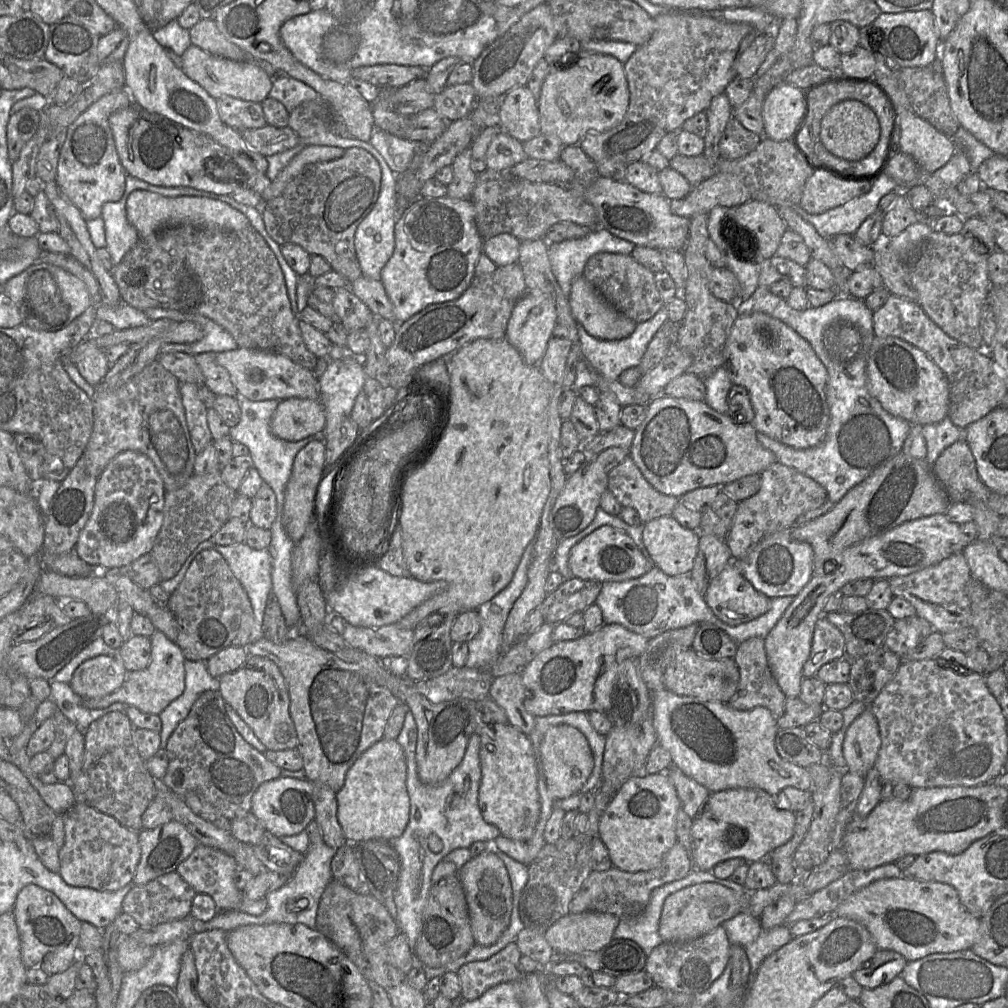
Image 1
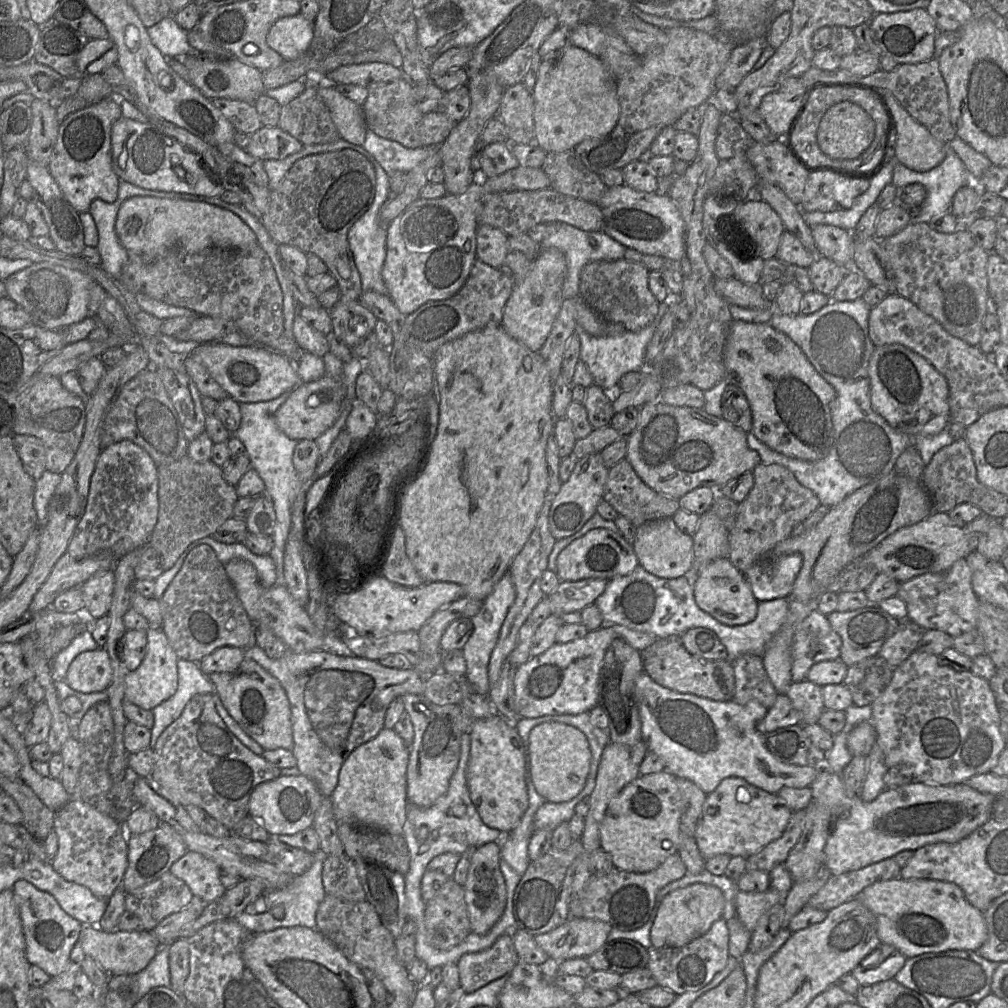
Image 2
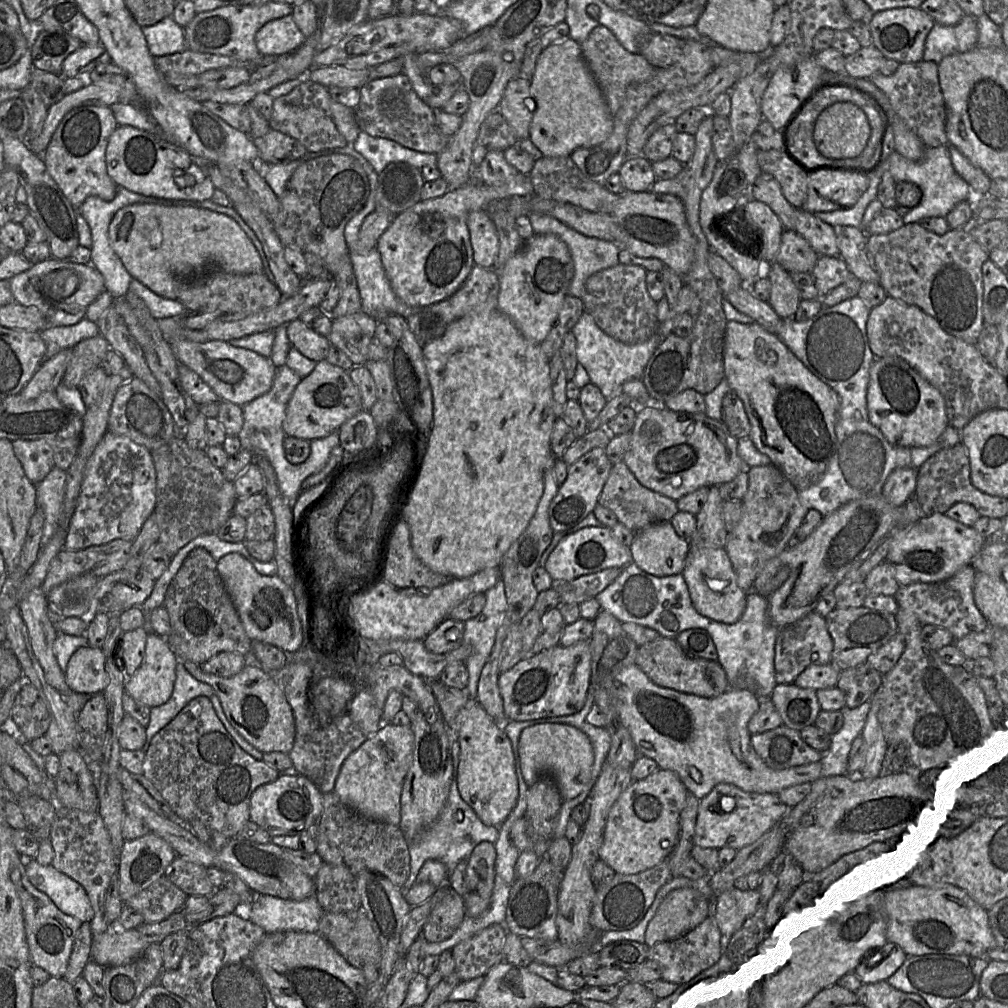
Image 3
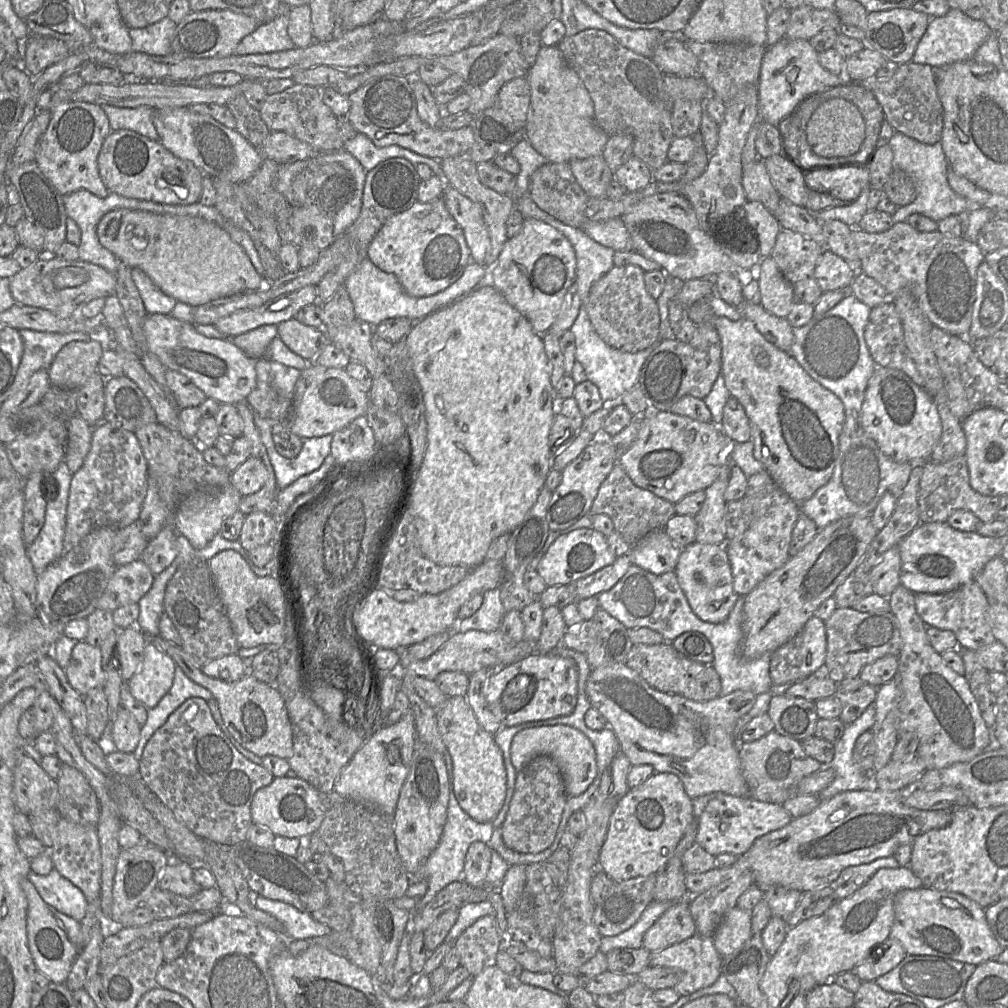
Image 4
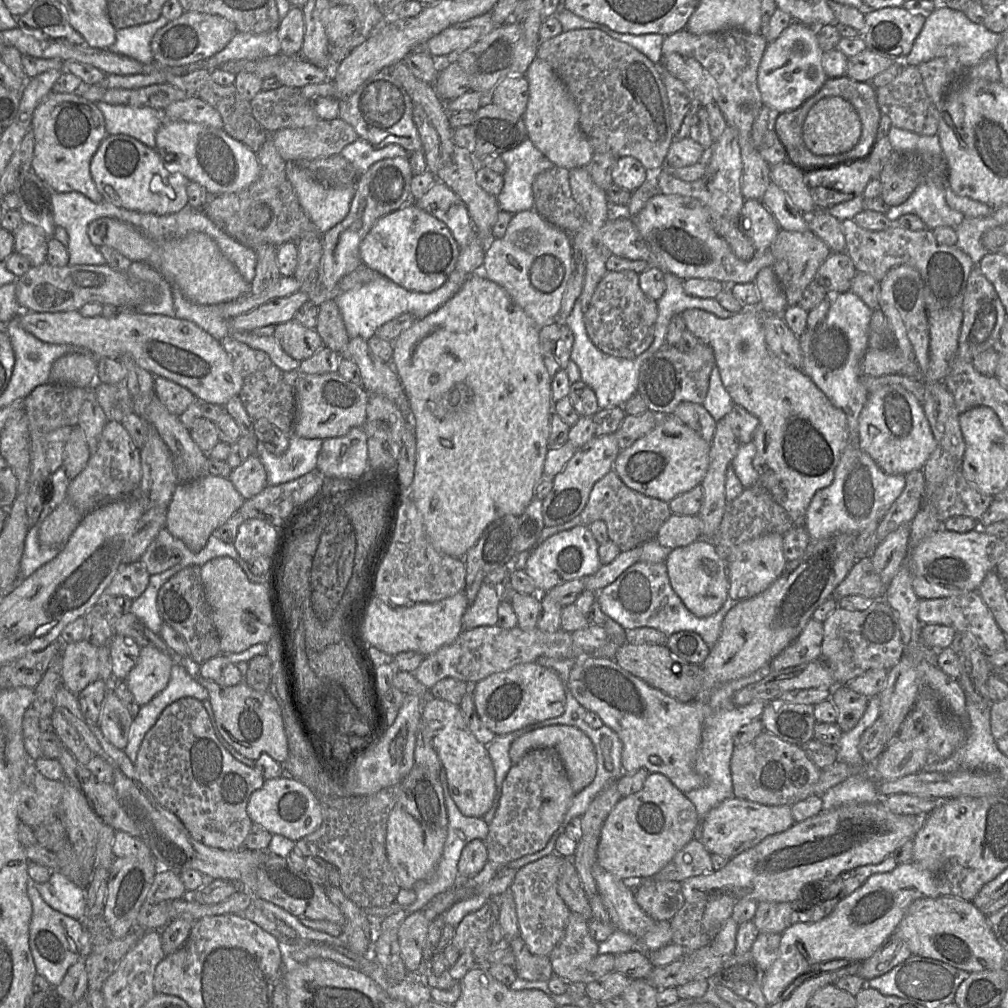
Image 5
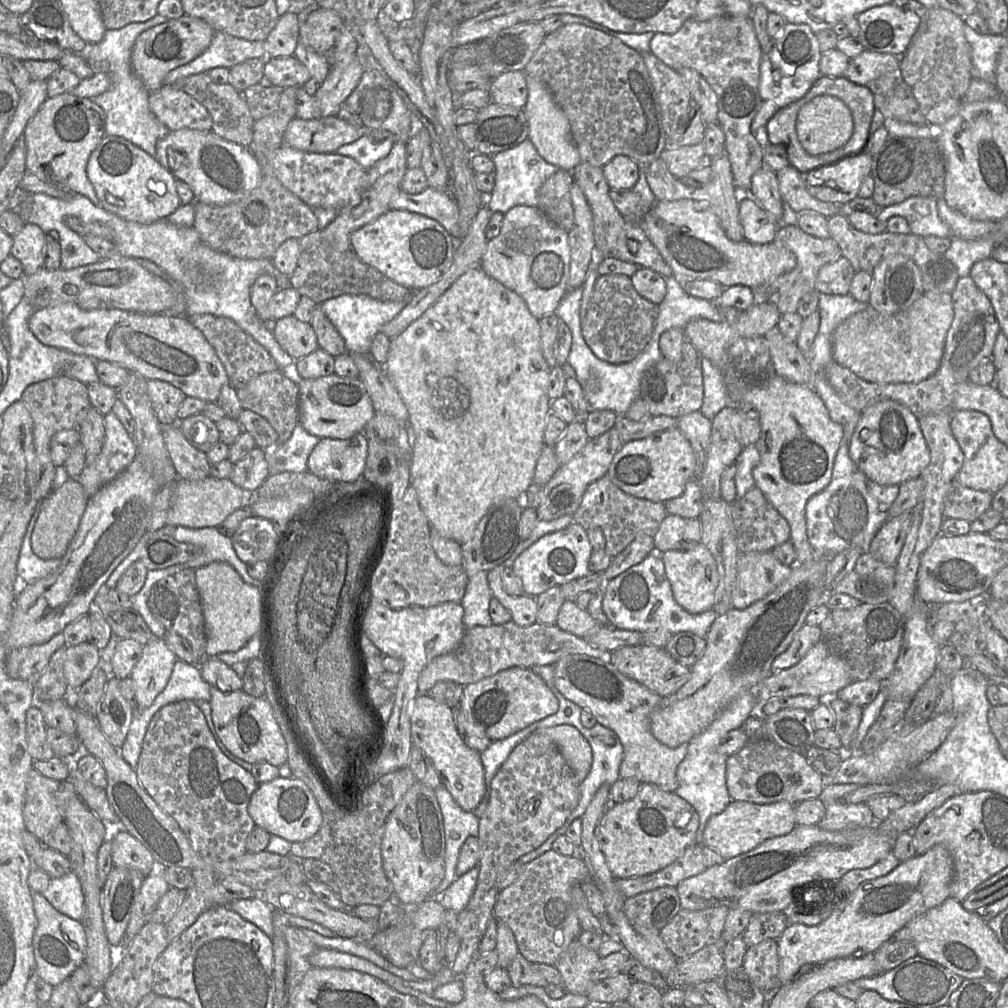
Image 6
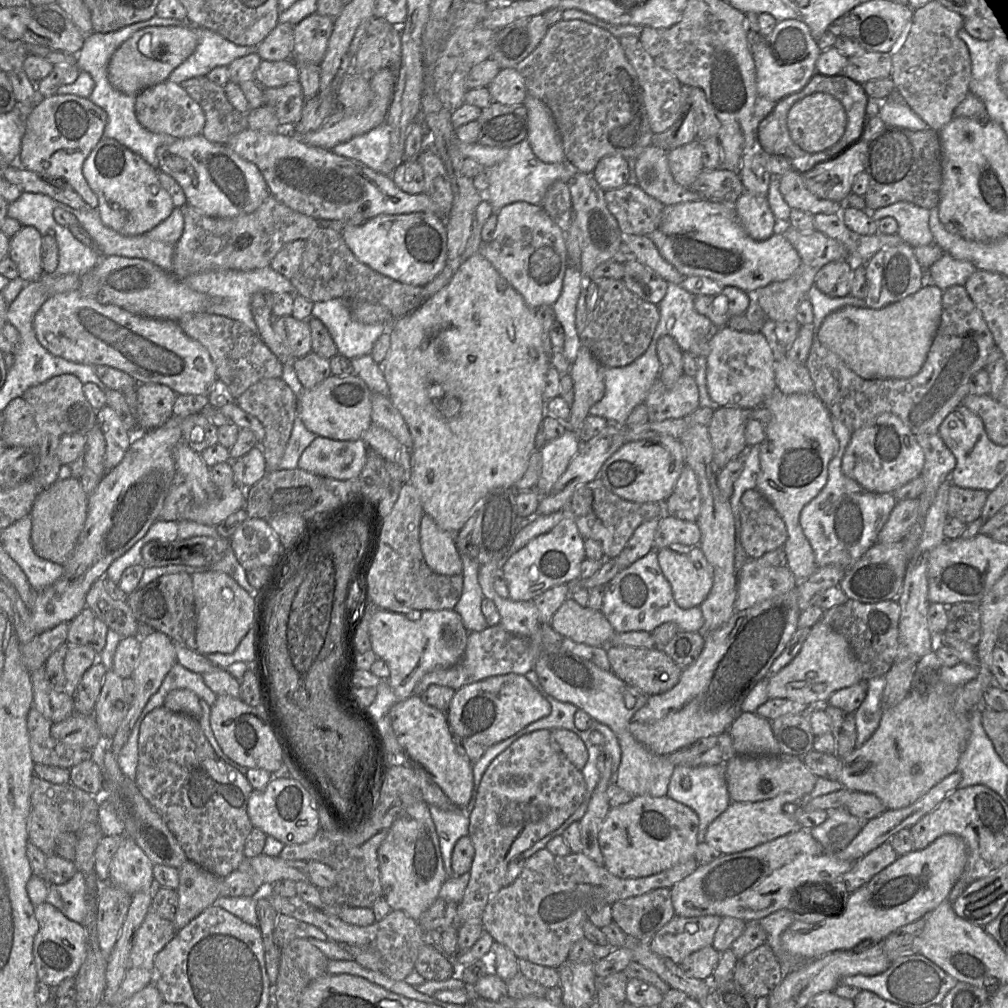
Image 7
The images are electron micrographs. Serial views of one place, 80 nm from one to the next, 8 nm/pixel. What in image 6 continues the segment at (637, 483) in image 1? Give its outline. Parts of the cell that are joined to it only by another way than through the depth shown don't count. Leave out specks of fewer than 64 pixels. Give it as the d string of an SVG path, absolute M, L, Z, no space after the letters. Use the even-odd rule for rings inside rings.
M605 475L587 487L581 504L572 517L574 522L586 531L593 528L601 529L605 537L604 551L614 558L639 534L646 533L653 537L667 515L664 503L628 495Z

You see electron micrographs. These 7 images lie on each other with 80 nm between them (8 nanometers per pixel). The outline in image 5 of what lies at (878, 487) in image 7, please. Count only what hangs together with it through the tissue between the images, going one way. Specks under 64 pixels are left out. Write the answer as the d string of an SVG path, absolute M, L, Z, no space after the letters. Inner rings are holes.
M900 385L885 386L868 395L859 416L858 431L860 448L890 475L907 475L913 470L922 469L936 447L922 402Z

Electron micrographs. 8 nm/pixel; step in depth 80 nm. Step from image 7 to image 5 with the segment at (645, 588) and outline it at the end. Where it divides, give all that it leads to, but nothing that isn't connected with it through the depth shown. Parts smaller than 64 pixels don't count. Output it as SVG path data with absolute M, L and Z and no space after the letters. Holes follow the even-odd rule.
M637 562L627 568L614 582L597 593L597 601L603 613L621 625L625 630L650 627L668 637L681 631L692 631L701 636L709 648L717 642L723 620L735 605L728 600L715 614L697 617L683 604L672 589L665 563Z

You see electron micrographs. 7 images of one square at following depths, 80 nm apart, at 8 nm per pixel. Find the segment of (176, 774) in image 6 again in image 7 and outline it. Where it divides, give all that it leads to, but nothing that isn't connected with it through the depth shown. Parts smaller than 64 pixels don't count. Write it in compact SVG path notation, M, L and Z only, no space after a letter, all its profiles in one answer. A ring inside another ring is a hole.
M157 707L143 719L138 737L135 783L142 796L161 815L189 861L220 878L238 869L244 858L245 841L253 829L247 805L253 787L247 777L223 761L205 737L198 719Z

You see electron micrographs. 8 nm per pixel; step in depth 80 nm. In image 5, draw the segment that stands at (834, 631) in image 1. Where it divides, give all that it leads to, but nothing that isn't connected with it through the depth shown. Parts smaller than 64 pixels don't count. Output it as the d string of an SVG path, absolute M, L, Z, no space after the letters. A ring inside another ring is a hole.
M810 619L797 639L770 662L770 672L821 659L823 622Z

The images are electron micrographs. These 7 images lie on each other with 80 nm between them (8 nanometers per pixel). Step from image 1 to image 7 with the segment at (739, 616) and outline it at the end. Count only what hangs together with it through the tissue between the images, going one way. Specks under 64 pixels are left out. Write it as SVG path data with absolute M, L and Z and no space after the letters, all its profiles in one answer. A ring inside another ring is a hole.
M678 546L677 550L663 548L657 551L661 571L669 582L676 604L683 609L699 607L709 594L713 585L713 570L700 546Z

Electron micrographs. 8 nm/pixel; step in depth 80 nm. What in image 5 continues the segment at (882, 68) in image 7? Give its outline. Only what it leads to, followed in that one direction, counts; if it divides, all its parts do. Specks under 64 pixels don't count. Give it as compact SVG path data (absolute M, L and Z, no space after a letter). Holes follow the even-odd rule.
M865 49L859 54L849 57L846 76L857 82L869 82L889 68L894 61L877 52Z

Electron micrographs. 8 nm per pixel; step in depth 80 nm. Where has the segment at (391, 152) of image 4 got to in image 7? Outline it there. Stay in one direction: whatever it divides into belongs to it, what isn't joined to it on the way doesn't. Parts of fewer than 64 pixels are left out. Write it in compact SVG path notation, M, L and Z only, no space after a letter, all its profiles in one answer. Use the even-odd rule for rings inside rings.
M386 122L332 148L340 156L357 160L376 172L381 169L390 151L390 131Z

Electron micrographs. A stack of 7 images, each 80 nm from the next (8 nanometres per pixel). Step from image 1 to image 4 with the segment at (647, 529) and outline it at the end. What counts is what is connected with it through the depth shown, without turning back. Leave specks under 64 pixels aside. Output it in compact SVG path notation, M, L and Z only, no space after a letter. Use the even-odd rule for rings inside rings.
M657 529L638 541L628 554L633 564L660 575L675 570L681 551L664 529Z

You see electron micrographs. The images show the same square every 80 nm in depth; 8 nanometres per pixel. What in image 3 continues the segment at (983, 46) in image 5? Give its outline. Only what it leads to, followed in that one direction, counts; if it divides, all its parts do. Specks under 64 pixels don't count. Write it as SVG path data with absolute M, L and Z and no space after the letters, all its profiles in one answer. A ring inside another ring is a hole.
M965 15L953 26L935 23L925 40L922 60L938 64L948 55L964 53L974 48L978 41L976 19L971 15Z

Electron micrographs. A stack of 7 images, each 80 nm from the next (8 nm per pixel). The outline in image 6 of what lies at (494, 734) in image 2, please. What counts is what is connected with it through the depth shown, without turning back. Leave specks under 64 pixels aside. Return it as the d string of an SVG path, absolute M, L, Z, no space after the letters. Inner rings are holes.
M419 694L411 717L412 745L419 747L431 760L442 785L454 801L467 812L473 812L487 793L480 753L469 748L461 738L455 723L455 711L448 705Z

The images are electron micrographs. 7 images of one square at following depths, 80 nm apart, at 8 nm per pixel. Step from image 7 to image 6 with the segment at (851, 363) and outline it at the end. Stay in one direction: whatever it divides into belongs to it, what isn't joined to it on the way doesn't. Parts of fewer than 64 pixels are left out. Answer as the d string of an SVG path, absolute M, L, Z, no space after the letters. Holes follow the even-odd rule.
M926 292L908 309L893 315L881 314L868 306L834 330L833 360L869 382L919 383L938 370L953 317L952 299L947 293Z

